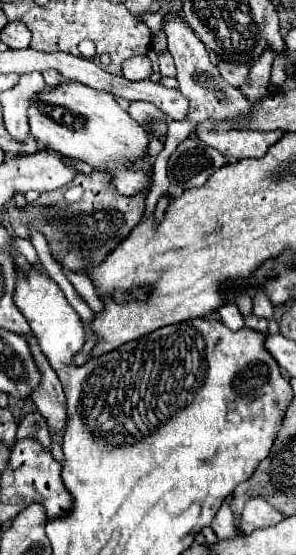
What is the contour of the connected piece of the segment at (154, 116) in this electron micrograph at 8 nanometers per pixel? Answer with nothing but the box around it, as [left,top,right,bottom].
[128,102,168,138]

